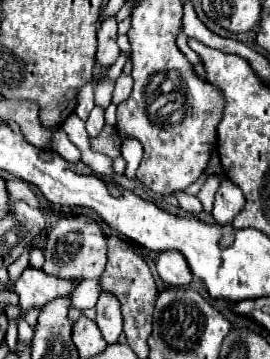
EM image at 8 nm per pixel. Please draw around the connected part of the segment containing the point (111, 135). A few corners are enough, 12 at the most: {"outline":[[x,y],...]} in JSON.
{"outline":[[105,125],[89,139],[91,151],[111,159],[121,155],[115,127]]}

